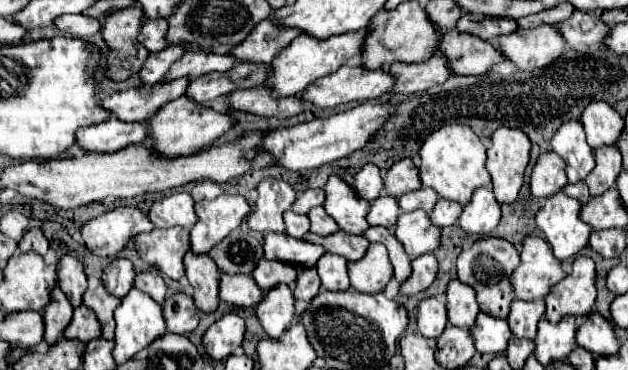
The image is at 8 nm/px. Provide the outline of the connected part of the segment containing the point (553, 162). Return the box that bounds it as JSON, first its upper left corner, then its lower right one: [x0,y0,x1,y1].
[531,151,567,197]

